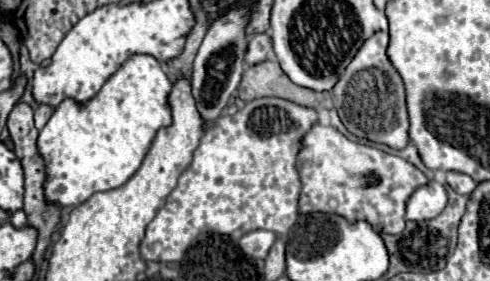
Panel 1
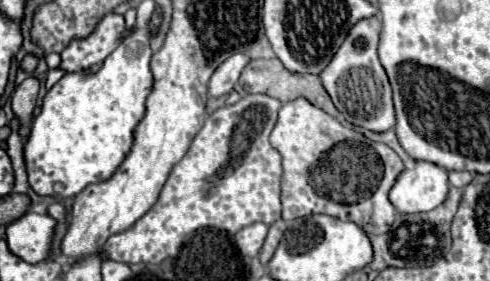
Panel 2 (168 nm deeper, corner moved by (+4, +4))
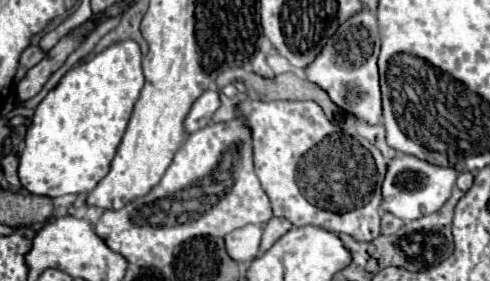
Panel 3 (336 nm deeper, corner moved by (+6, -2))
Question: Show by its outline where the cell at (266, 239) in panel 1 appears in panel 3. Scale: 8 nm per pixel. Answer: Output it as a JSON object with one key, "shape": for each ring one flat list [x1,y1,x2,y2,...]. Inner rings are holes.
{"shape":[[243,226,239,230,233,230,225,236,225,246,229,256,235,262,253,262,259,256,259,240,261,240,263,228,261,226]]}

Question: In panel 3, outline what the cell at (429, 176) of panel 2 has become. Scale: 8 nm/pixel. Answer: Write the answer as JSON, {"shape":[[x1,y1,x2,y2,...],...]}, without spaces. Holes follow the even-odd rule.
{"shape":[[397,156,389,162,389,170,383,182,383,204,381,208,395,214,403,220,423,218,427,214,437,212,451,196,457,172,453,168,433,166,429,162,421,162,413,156]]}

